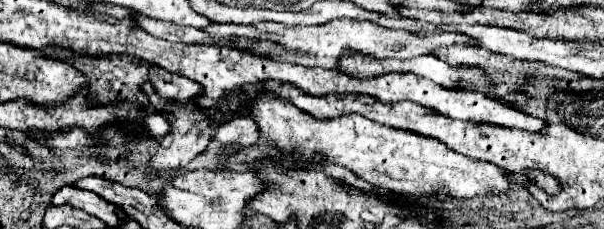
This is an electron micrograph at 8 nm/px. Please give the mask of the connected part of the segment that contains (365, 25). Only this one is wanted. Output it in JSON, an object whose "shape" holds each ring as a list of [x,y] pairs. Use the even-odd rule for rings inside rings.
{"shape":[[[329,21],[323,25],[315,27],[301,27],[301,25],[285,25],[285,23],[253,23],[253,25],[237,25],[237,23],[213,23],[205,29],[213,37],[247,37],[247,39],[269,39],[275,41],[287,49],[297,51],[297,59],[293,63],[301,63],[305,67],[325,67],[333,69],[337,65],[337,59],[345,49],[361,51],[369,57],[385,59],[385,57],[397,57],[397,59],[407,59],[423,53],[431,53],[437,47],[447,47],[447,45],[471,45],[475,47],[477,43],[471,41],[469,37],[461,33],[437,33],[437,35],[413,35],[409,31],[393,31],[387,27],[381,27],[371,21]]]}

